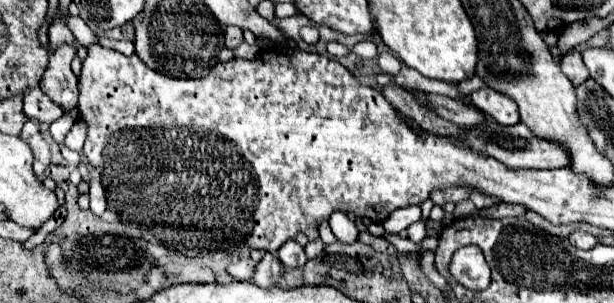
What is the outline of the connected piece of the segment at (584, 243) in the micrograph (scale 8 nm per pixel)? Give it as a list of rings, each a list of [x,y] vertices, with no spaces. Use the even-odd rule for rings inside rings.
[[[576,229],[576,231],[570,233],[570,243],[576,245],[578,249],[592,249],[598,243],[598,239],[594,235],[586,233],[586,231],[578,231]]]

